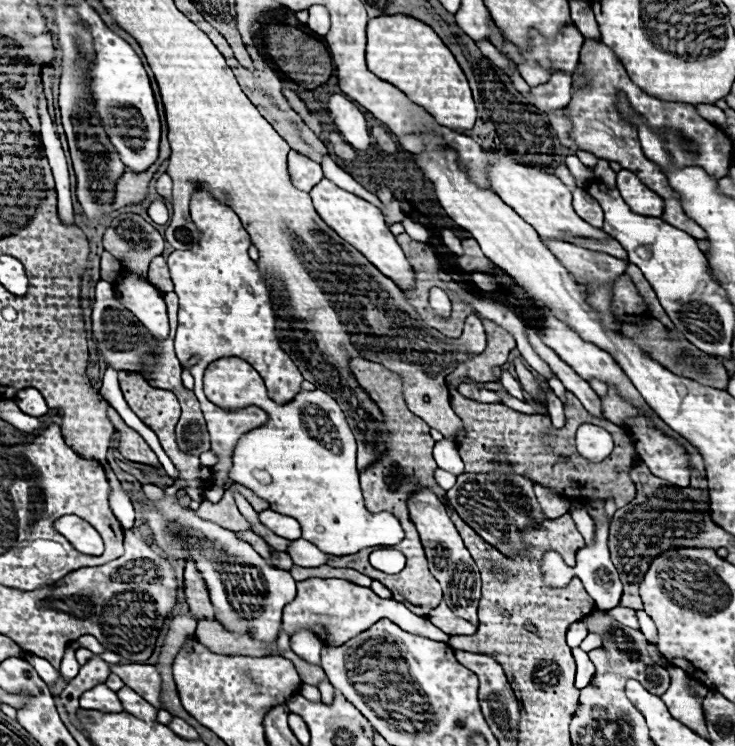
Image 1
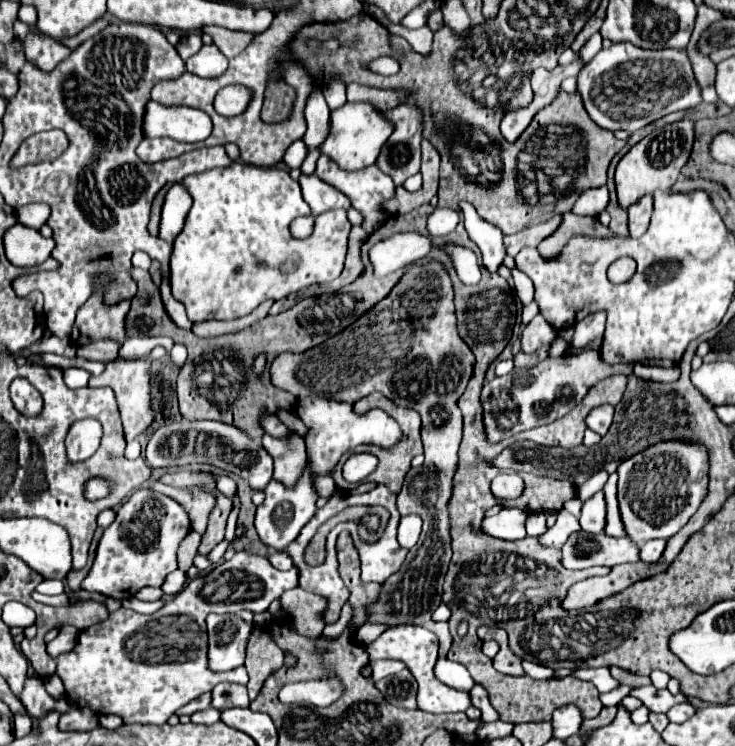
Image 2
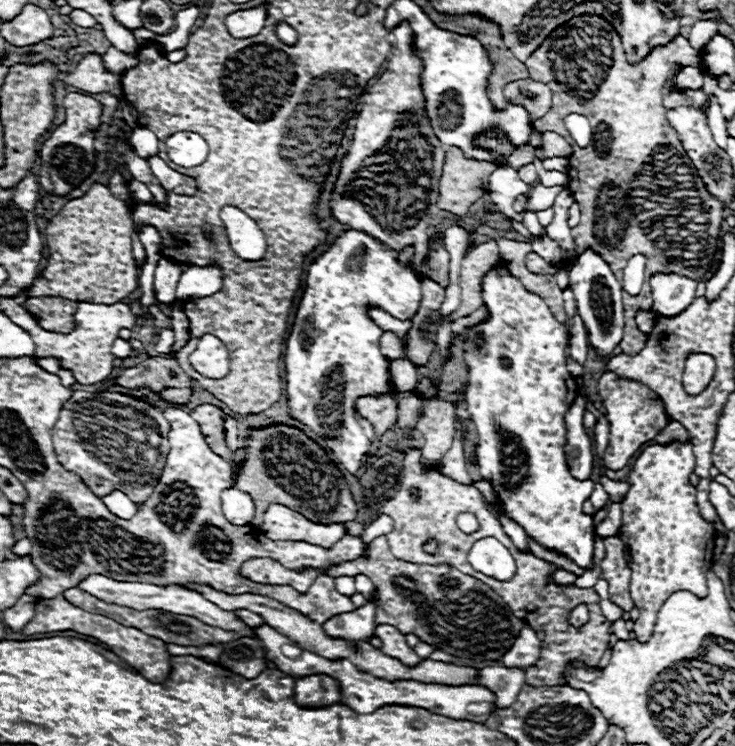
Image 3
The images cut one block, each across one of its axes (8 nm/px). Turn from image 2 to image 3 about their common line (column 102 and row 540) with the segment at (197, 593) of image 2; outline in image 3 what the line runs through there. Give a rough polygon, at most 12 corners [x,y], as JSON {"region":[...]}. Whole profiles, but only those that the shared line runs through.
{"region":[[692,442],[650,444],[618,538],[648,642],[672,592],[706,592],[714,524]]}

